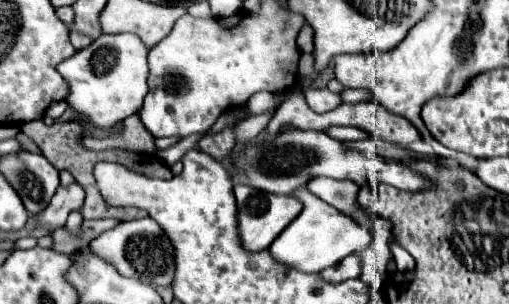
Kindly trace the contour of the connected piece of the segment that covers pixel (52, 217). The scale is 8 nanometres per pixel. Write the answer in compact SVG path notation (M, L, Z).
M73 182L69 184L67 188L59 188L57 194L53 196L51 204L45 208L43 214L39 214L39 222L49 228L49 230L57 230L65 224L69 212L73 210L79 210L83 206L83 200L85 200L85 190L81 188L81 184Z

